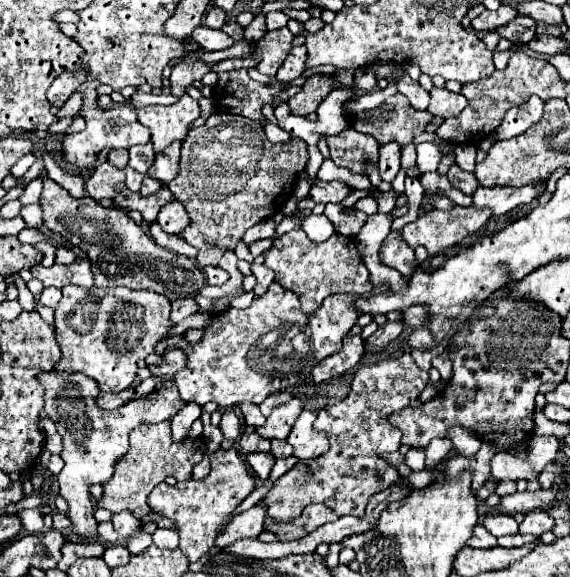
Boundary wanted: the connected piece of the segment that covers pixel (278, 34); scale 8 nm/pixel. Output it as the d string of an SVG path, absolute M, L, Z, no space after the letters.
M284 26L280 30L268 30L258 42L254 42L254 50L248 54L248 58L258 56L258 72L262 72L264 76L274 78L278 66L284 62L286 54L292 48L292 40L294 34Z

